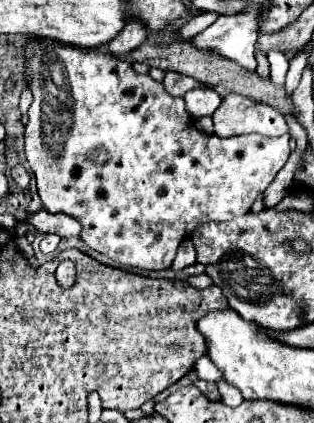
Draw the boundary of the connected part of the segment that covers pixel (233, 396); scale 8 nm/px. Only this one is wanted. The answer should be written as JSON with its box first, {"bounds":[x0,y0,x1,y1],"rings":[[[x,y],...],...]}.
{"bounds":[217,380,243,407],"rings":[[[222,380],[217,384],[218,391],[221,396],[221,401],[229,407],[237,407],[243,402],[243,397],[240,391]]]}

